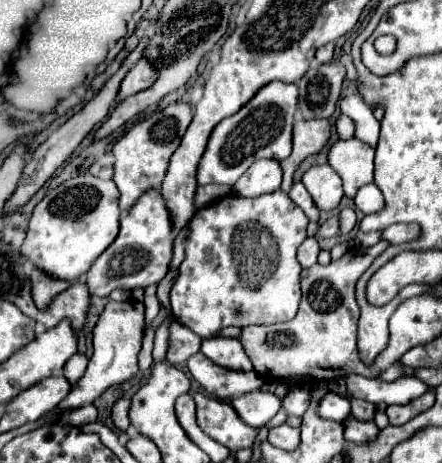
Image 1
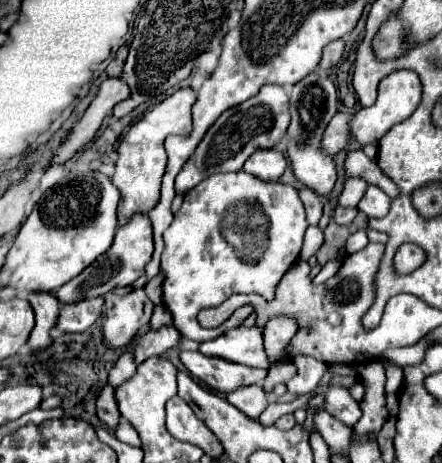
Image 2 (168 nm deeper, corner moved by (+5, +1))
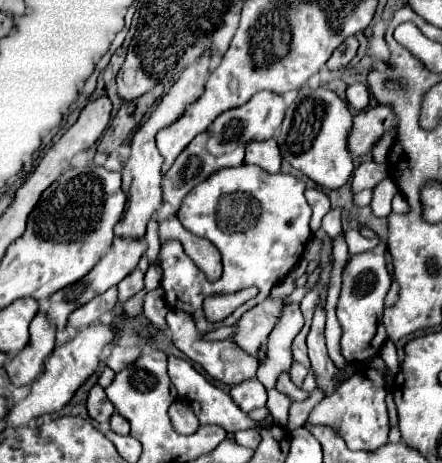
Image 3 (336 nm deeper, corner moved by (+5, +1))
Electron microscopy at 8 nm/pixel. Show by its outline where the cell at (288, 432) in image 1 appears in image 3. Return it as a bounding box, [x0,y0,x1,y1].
[287,388,323,430]

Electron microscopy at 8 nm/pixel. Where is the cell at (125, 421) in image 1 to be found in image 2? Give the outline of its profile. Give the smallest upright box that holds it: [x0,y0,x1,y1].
[95,386,119,428]

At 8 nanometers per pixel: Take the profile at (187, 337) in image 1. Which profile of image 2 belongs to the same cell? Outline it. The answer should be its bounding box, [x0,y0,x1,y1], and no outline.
[133,326,181,364]

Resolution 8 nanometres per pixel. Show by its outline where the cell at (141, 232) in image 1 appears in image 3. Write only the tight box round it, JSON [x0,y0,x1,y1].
[47,236,147,330]

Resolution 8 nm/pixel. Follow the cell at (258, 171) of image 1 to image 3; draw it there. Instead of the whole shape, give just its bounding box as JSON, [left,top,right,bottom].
[245,138,281,174]

